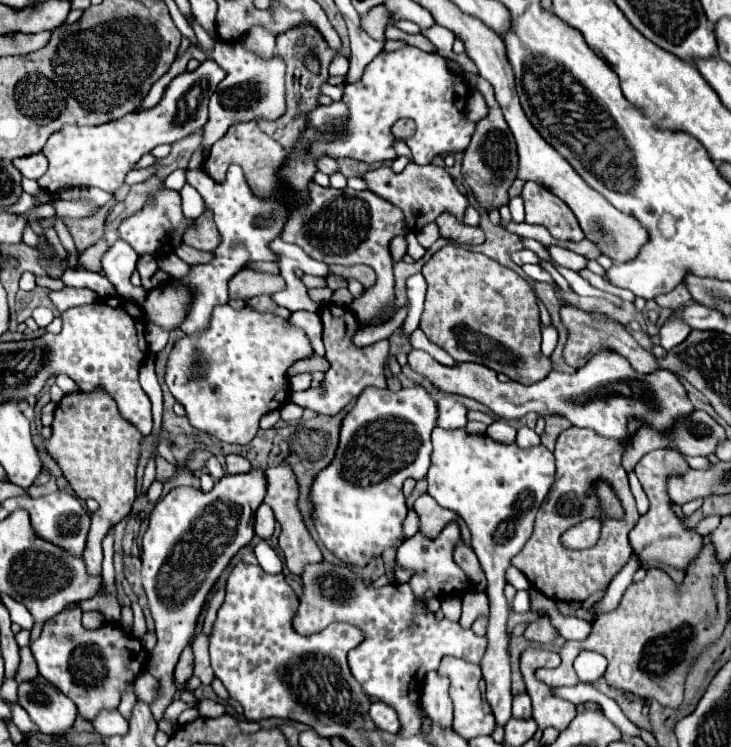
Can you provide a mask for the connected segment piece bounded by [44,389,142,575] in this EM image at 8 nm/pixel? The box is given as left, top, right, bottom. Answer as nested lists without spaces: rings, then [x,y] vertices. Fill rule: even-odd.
[[[102,389],[66,395],[54,411],[52,437],[44,441],[44,447],[62,469],[74,493],[80,499],[94,499],[100,505],[98,511],[90,515],[92,527],[84,549],[84,561],[90,575],[100,575],[102,571],[102,539],[108,535],[110,527],[120,523],[132,511],[136,499],[140,439],[140,431],[120,417],[116,403]]]

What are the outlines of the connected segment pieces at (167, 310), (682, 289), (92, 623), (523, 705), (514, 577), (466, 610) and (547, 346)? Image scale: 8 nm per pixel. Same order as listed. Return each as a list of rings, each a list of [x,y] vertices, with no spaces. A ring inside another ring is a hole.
[[[166,285],[164,289],[156,287],[148,293],[148,301],[144,301],[144,313],[148,315],[150,323],[160,325],[162,329],[178,329],[186,315],[190,303],[188,299],[192,299],[192,295],[184,285]]]
[[[680,283],[674,291],[670,291],[666,295],[658,295],[656,305],[660,305],[660,307],[666,307],[666,305],[684,305],[688,299],[690,299],[690,293],[688,293],[686,285]]]
[[[86,611],[82,617],[82,625],[88,629],[100,629],[100,627],[104,627],[104,623],[106,623],[106,619],[98,611]]]
[[[518,693],[514,697],[512,717],[516,717],[516,719],[530,719],[532,717],[532,703],[530,703],[530,697],[526,693]]]
[[[510,567],[508,571],[506,571],[506,581],[514,587],[514,589],[528,589],[530,587],[530,583],[524,579],[524,575],[516,569],[516,567]]]
[[[472,590],[462,597],[462,613],[460,624],[468,629],[480,615],[489,615],[489,603],[486,594],[483,591]]]
[[[542,323],[540,329],[542,329],[542,353],[546,357],[550,357],[554,347],[556,347],[556,343],[558,343],[558,331],[556,331],[556,327],[552,323],[550,325]]]

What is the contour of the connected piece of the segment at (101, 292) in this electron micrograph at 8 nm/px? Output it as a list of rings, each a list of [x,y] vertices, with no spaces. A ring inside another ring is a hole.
[[[66,269],[64,275],[62,275],[62,281],[70,287],[86,287],[86,289],[92,289],[98,293],[98,297],[102,299],[108,299],[112,295],[116,295],[112,283],[108,283],[108,279],[100,273],[92,273],[92,271],[70,271]]]

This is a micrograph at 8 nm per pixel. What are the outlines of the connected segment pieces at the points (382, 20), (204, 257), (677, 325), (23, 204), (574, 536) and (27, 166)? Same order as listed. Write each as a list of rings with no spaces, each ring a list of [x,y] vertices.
[[[378,5],[368,11],[366,17],[362,17],[362,29],[374,37],[374,39],[384,39],[384,29],[390,23],[388,11],[384,11],[384,5]]]
[[[184,243],[176,249],[176,255],[178,255],[182,261],[186,261],[188,265],[206,263],[206,261],[210,261],[210,257],[212,257],[212,255],[202,253],[202,251],[198,251],[198,249],[194,249],[194,247],[188,247],[188,245],[184,245]]]
[[[668,317],[660,327],[660,345],[670,351],[672,347],[680,345],[690,335],[688,323],[684,323],[680,317]]]
[[[24,193],[24,195],[20,195],[20,199],[14,203],[14,205],[10,205],[10,207],[6,207],[10,213],[26,213],[28,209],[32,209],[34,207],[34,197],[32,195],[28,195],[28,193]]]
[[[588,519],[582,521],[580,525],[572,527],[562,535],[562,545],[570,549],[586,549],[596,545],[600,537],[600,521],[598,519]]]
[[[42,153],[30,155],[30,157],[20,157],[20,159],[14,159],[12,163],[28,179],[40,179],[44,175],[46,167],[48,167],[48,161],[46,161],[46,157]]]

